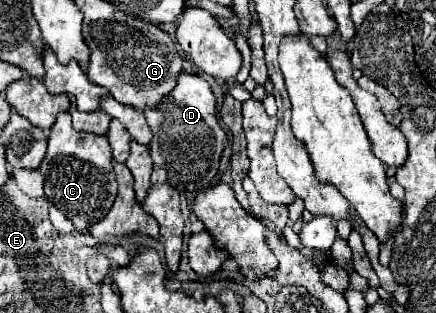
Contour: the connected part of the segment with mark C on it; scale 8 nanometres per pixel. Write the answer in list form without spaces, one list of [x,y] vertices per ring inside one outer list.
[[[60,113],[50,137],[48,151],[40,165],[40,173],[44,175],[44,193],[46,199],[62,211],[78,231],[88,231],[94,223],[106,217],[110,211],[118,183],[112,169],[112,151],[108,139],[104,135],[88,135],[72,129],[70,113]]]

